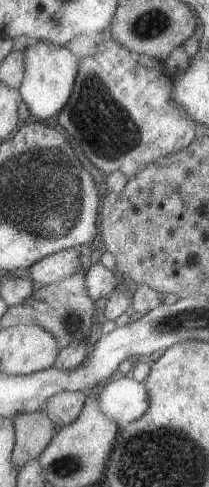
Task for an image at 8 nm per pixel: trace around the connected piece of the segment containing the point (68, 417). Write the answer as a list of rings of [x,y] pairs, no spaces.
[[[62,391],[51,396],[42,409],[54,424],[65,427],[72,424],[82,412],[86,397],[78,391]]]

